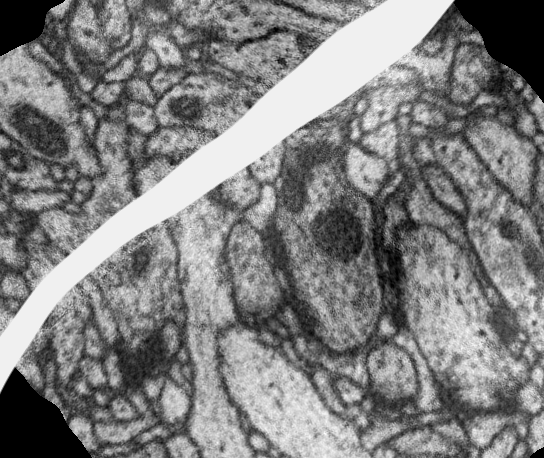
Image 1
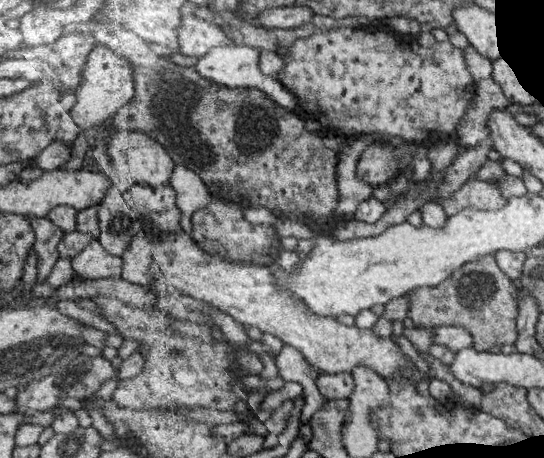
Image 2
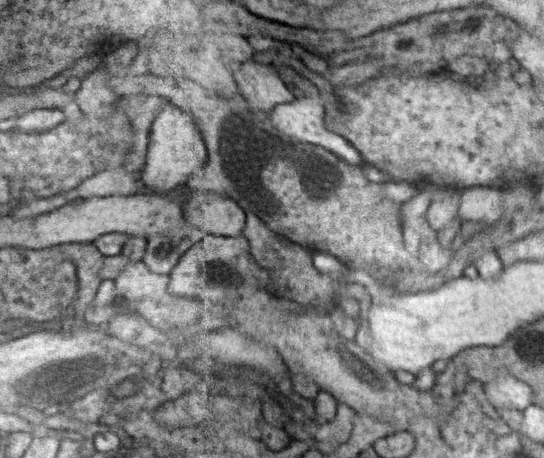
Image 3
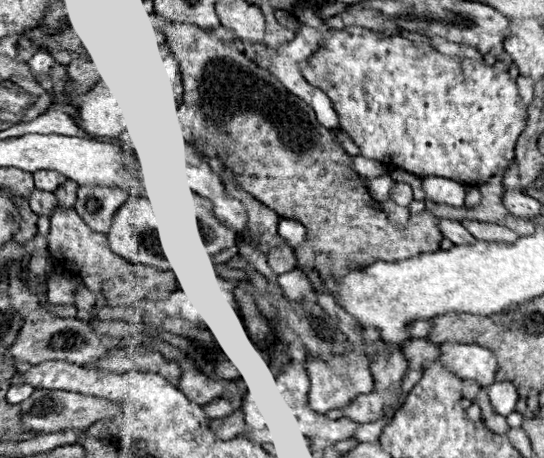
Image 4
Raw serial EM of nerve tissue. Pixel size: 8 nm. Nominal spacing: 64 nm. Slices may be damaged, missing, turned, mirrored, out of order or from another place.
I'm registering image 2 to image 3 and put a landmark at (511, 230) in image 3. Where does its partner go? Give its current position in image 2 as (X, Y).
(446, 182)

